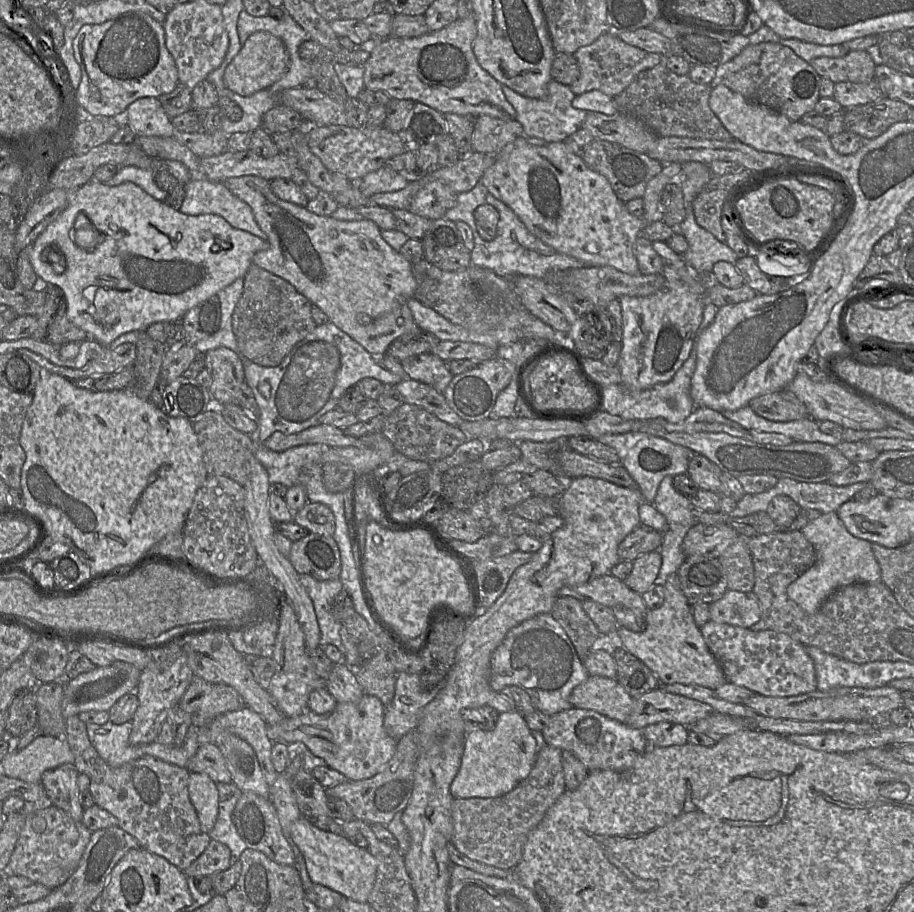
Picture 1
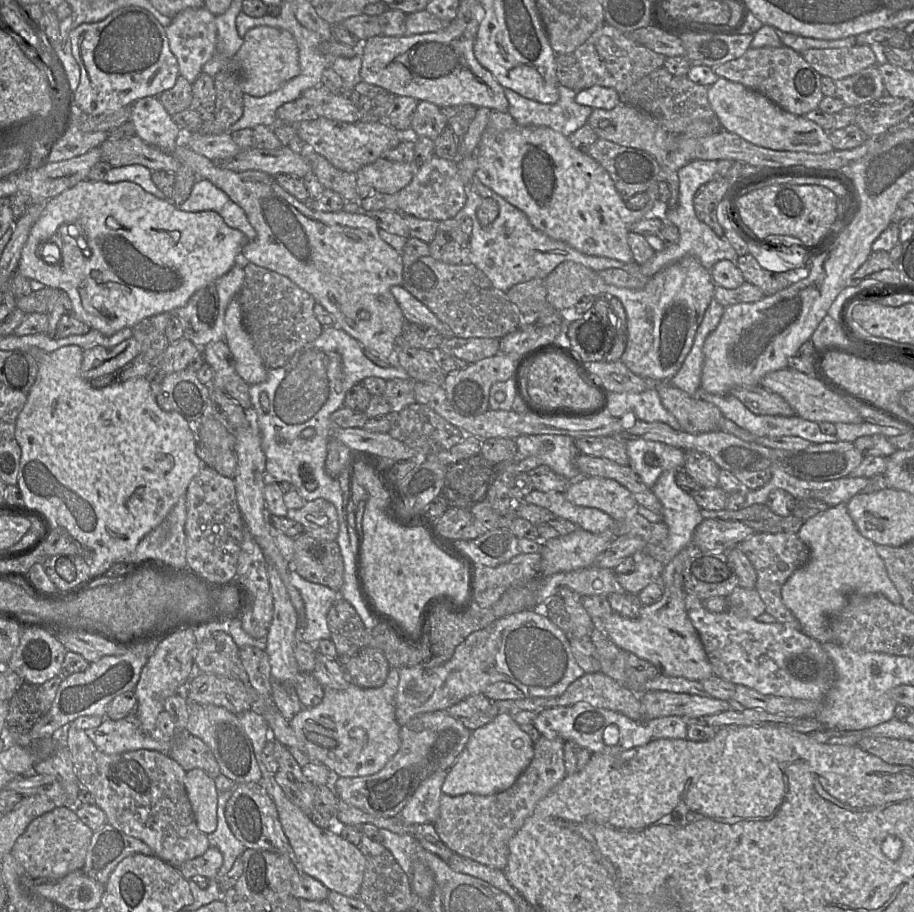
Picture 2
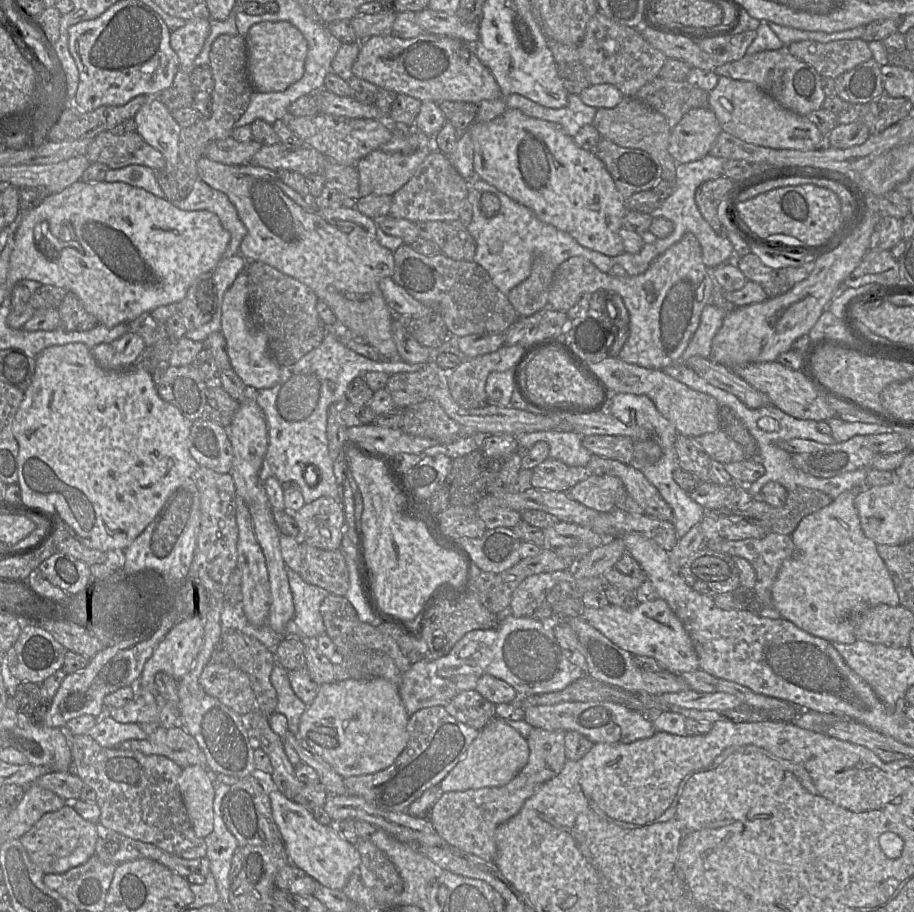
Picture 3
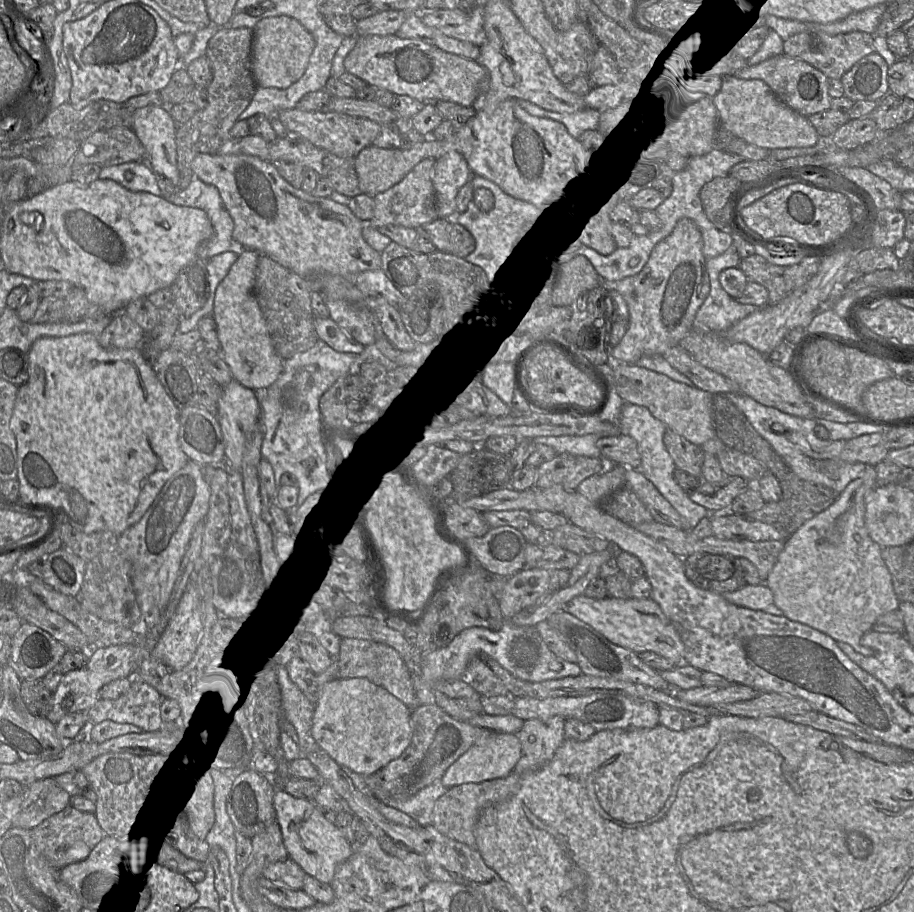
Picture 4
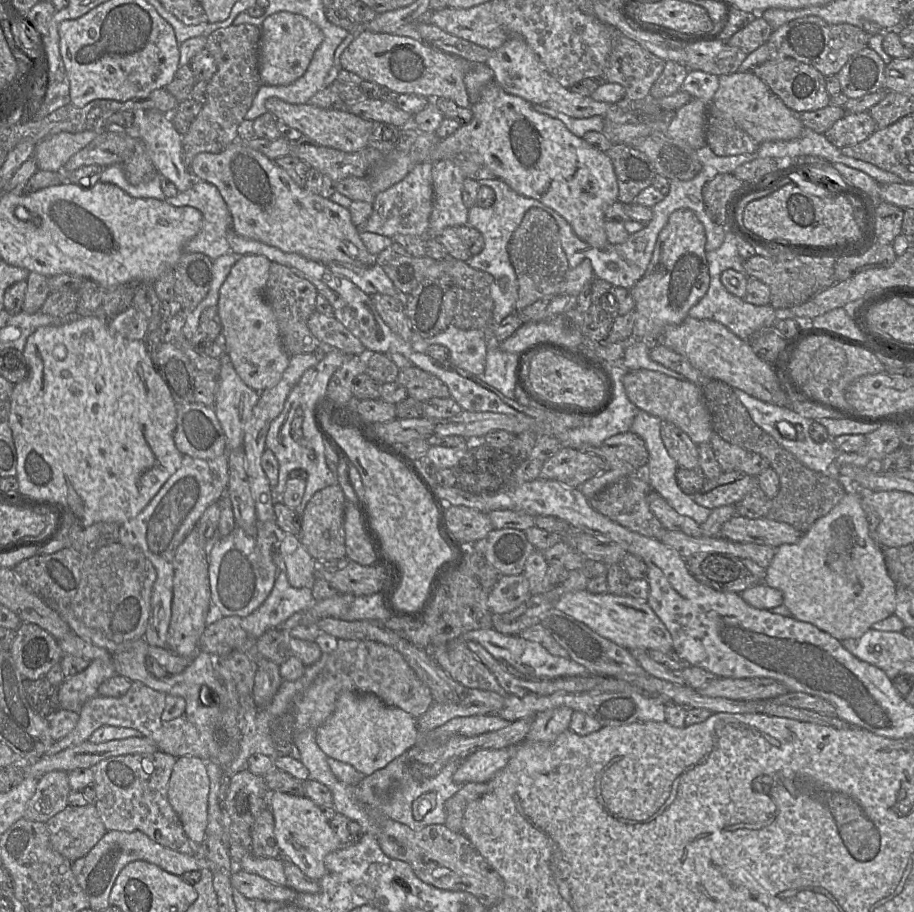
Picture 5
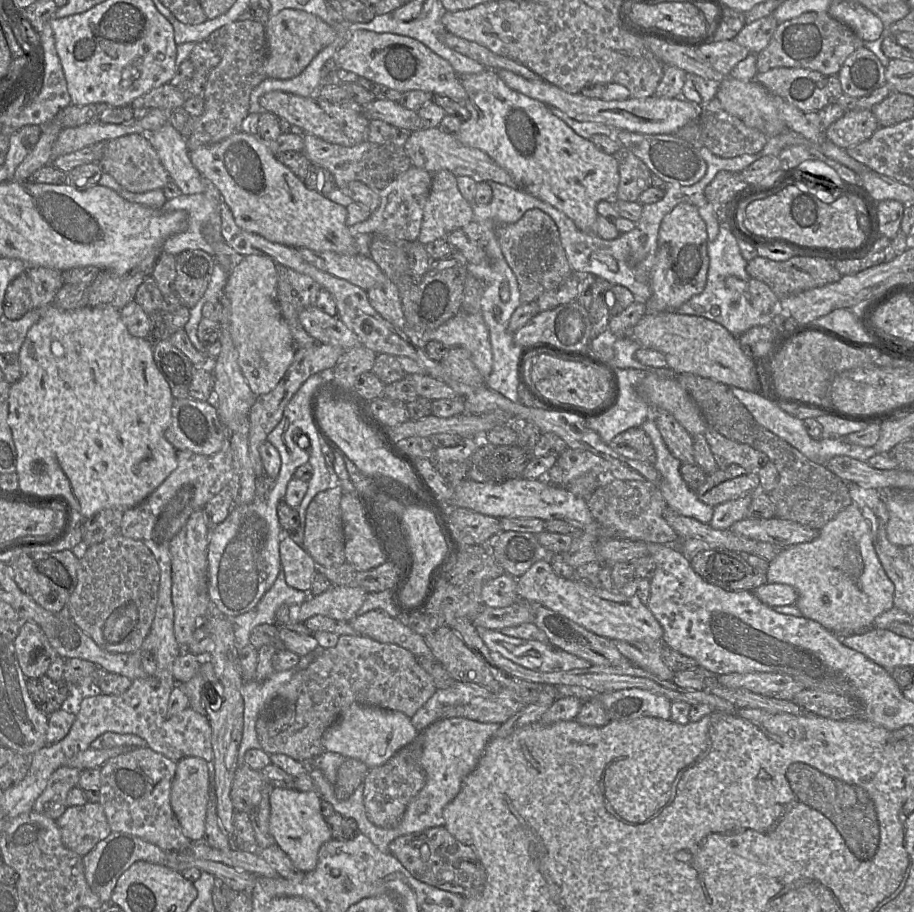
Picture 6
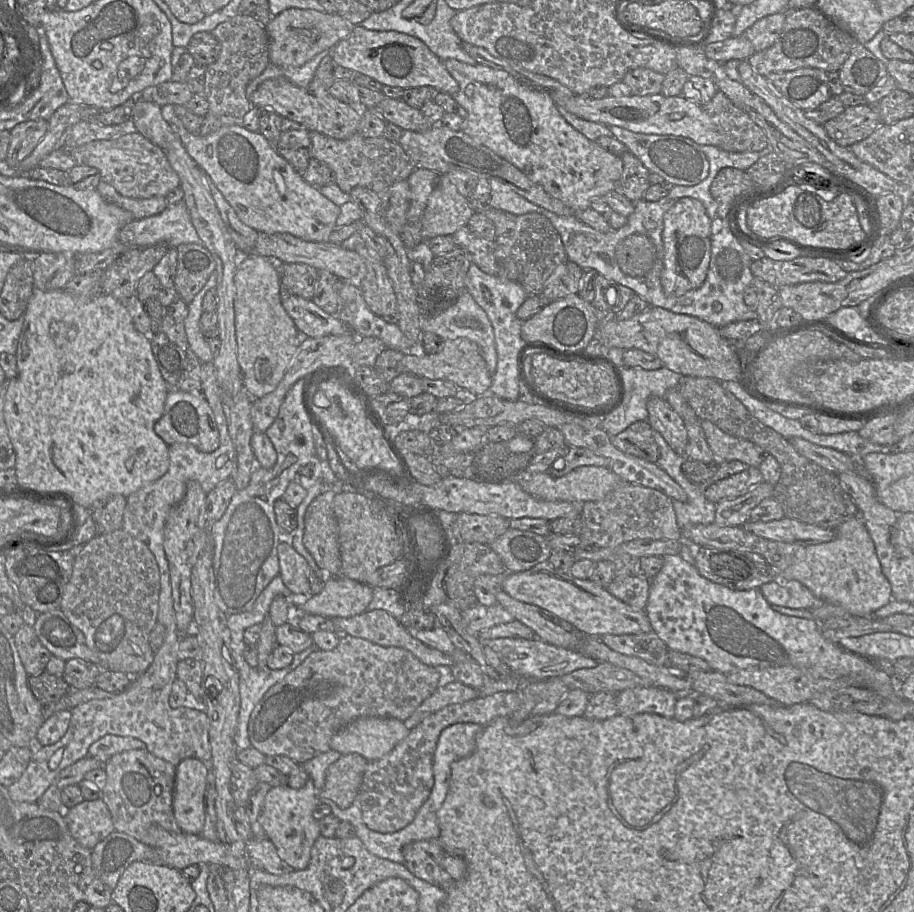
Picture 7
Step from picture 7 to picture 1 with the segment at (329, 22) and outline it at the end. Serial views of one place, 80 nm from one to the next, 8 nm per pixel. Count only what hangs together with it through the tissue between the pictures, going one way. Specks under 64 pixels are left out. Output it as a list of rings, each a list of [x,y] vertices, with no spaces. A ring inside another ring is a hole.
[[[266,31],[251,34],[224,72],[226,87],[241,96],[266,89],[277,82],[288,70],[290,58],[282,40]]]

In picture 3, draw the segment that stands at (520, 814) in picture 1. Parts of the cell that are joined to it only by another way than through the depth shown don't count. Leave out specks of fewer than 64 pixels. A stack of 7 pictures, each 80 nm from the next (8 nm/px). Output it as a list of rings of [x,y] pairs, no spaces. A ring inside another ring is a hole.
[[[533,727],[526,738],[530,751],[527,764],[503,786],[443,793],[429,813],[429,820],[439,836],[448,845],[494,862],[497,856],[496,829],[515,816],[542,784],[563,770],[567,760],[565,733],[563,730],[548,731]]]

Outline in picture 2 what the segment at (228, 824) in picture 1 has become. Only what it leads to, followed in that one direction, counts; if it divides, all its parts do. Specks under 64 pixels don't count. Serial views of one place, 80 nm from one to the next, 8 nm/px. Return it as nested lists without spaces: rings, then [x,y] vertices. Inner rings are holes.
[[[224,791],[221,793],[218,793],[218,801],[217,801],[217,828],[216,830],[207,835],[209,845],[211,847],[218,848],[220,852],[223,855],[223,863],[220,867],[215,879],[217,880],[218,884],[220,883],[220,879],[227,874],[230,869],[232,868],[235,860],[242,855],[246,847],[235,837],[233,832],[231,831],[228,822],[225,817],[225,807],[227,804],[227,801],[232,795],[232,791]]]

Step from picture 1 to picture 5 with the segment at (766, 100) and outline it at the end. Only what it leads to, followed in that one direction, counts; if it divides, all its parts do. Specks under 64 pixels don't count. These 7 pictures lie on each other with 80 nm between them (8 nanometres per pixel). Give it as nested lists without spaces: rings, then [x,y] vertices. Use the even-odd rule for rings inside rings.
[[[792,58],[767,60],[751,71],[764,81],[770,90],[793,112],[816,111],[830,104],[825,76],[814,67]]]

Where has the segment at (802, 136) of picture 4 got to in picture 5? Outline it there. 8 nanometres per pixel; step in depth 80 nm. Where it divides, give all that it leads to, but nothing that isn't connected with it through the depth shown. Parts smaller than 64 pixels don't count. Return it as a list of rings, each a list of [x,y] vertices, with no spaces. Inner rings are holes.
[[[752,72],[719,76],[719,87],[710,103],[725,116],[729,116],[759,144],[765,141],[798,138],[805,128],[799,115],[789,109],[767,84]]]

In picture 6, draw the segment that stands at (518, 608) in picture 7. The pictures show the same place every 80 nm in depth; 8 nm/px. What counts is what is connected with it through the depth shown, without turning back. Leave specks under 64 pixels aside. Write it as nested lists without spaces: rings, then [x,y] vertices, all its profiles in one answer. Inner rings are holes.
[[[538,606],[533,623],[546,634],[549,644],[577,657],[583,658],[589,661],[593,666],[622,666],[632,664],[619,652],[614,644],[616,640],[610,640],[596,635],[549,608]]]

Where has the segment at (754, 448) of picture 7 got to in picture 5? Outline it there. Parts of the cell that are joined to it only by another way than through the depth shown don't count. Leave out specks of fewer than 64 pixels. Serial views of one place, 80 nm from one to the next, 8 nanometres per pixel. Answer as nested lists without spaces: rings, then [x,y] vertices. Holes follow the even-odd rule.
[[[715,431],[711,435],[709,443],[723,472],[737,470],[758,476],[770,466],[766,457],[727,442]]]

